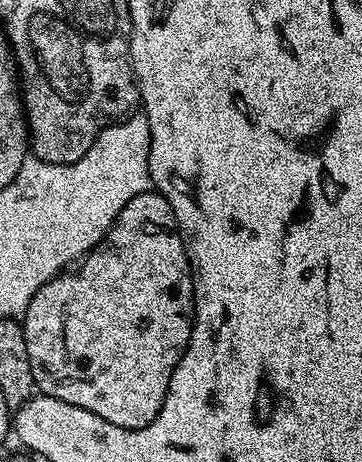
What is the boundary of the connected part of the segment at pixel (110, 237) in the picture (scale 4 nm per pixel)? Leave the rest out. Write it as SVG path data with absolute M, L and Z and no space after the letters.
M148 191L129 199L129 203L125 203L121 215L117 215L106 237L78 262L74 271L64 271L49 283L45 283L45 287L41 287L37 295L33 295L29 307L22 315L21 324L25 331L25 347L29 347L29 367L33 367L36 390L44 397L73 403L73 407L85 407L85 411L93 411L93 415L101 415L101 419L106 419L117 427L140 429L153 423L153 419L157 419L165 403L165 395L169 391L169 379L181 355L187 350L187 344L191 338L191 316L194 308L195 288L191 282L191 265L187 261L187 252L183 246L183 240L179 238L175 216L169 203L157 191Z

